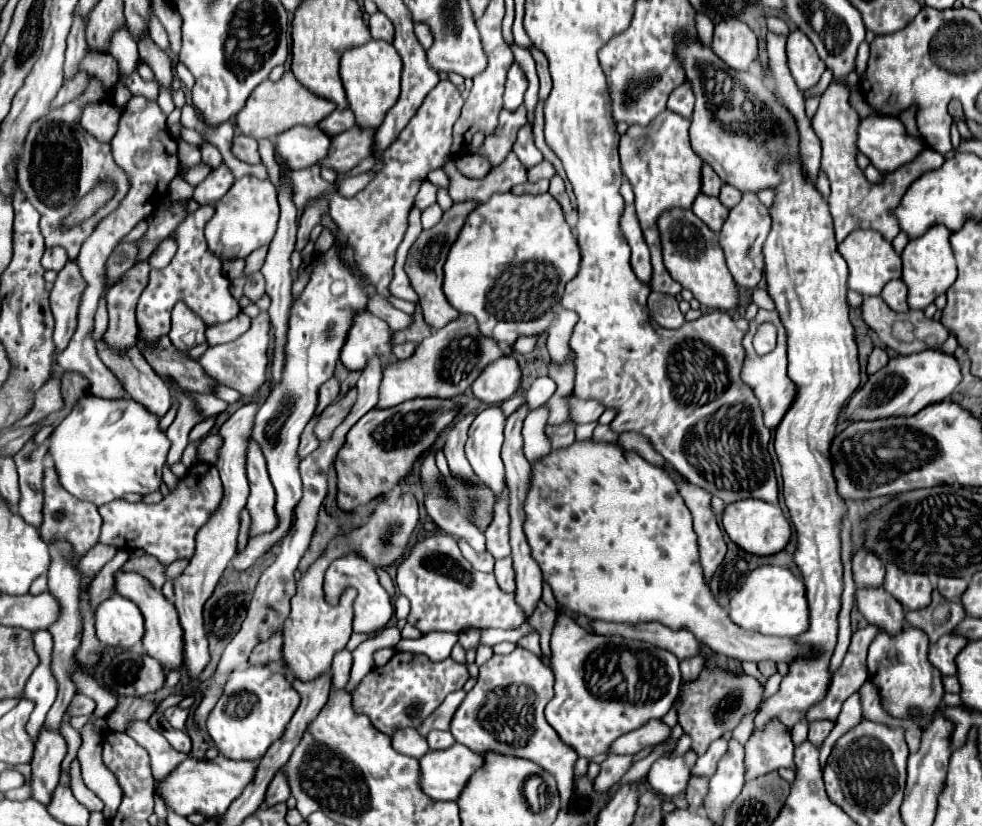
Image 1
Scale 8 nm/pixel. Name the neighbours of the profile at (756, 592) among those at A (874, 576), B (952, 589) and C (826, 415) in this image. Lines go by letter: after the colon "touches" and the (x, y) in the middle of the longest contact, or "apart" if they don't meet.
A: apart
B: apart
C: touches (807, 608)

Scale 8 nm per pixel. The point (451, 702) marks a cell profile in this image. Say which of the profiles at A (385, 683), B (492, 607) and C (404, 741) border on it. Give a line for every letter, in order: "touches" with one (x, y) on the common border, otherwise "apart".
A: touches (439, 705)
B: apart
C: touches (421, 735)

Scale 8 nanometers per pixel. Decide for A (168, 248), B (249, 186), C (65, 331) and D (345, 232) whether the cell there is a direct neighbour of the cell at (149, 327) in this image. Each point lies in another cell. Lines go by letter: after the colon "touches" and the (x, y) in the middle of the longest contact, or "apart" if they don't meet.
A: touches (172, 258)
B: touches (206, 238)
C: apart
D: apart

